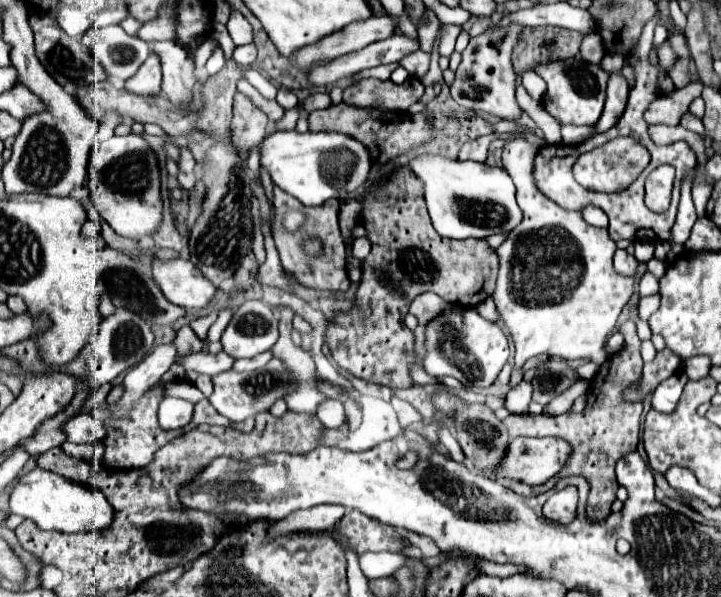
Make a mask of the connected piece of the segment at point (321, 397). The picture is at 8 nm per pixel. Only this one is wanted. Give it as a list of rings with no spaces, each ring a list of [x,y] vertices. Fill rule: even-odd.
[[[280,308],[280,338],[272,346],[272,354],[278,356],[282,362],[286,362],[286,368],[292,374],[292,382],[296,386],[296,392],[286,398],[288,410],[294,414],[312,414],[316,416],[322,402],[326,402],[326,394],[320,392],[316,384],[316,366],[310,354],[306,354],[302,348],[294,346],[290,340],[292,330],[292,312],[288,308]]]

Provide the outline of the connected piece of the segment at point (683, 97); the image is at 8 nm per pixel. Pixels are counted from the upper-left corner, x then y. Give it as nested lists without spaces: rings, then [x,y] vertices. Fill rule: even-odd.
[[[696,80],[682,90],[661,94],[660,98],[650,104],[644,113],[644,119],[648,124],[679,125],[680,116],[688,110],[690,102],[702,94],[702,88],[704,88],[704,84],[700,80]]]

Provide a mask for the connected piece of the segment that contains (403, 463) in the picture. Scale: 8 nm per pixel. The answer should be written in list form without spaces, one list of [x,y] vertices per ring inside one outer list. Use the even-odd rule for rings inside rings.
[[[408,450],[402,458],[396,460],[396,466],[400,466],[402,470],[408,470],[408,468],[412,468],[412,466],[418,462],[418,458],[420,458],[420,456],[418,456],[416,450]]]

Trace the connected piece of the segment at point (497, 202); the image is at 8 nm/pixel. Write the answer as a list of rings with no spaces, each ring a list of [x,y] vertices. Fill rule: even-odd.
[[[440,154],[416,156],[408,162],[412,174],[424,184],[424,200],[434,228],[446,238],[488,238],[492,234],[514,230],[522,212],[516,204],[516,188],[502,168],[472,160],[456,160]]]

